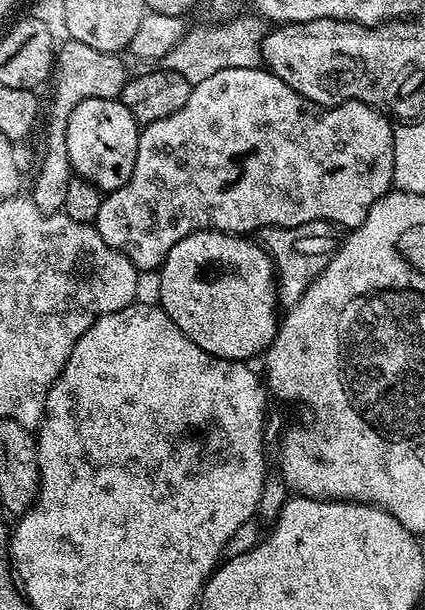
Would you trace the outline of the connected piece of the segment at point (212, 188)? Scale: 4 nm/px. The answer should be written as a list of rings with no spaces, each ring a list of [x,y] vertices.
[[[263,66],[248,69],[221,70],[210,78],[203,79],[192,86],[190,98],[186,98],[186,106],[182,110],[174,110],[170,118],[162,118],[153,124],[145,124],[140,129],[138,138],[138,158],[134,158],[134,174],[130,174],[130,182],[118,190],[104,196],[102,206],[98,210],[96,229],[102,234],[102,242],[116,252],[121,252],[141,273],[155,273],[163,264],[166,254],[170,254],[175,244],[182,242],[186,234],[217,228],[220,232],[235,232],[237,234],[252,234],[252,231],[265,228],[297,228],[306,222],[326,220],[329,224],[339,226],[344,230],[351,230],[361,224],[370,214],[370,206],[378,202],[393,187],[394,174],[394,124],[388,121],[383,111],[371,108],[357,100],[345,104],[336,104],[333,108],[325,108],[323,104],[315,104],[304,100],[302,94],[290,90],[282,78]]]

